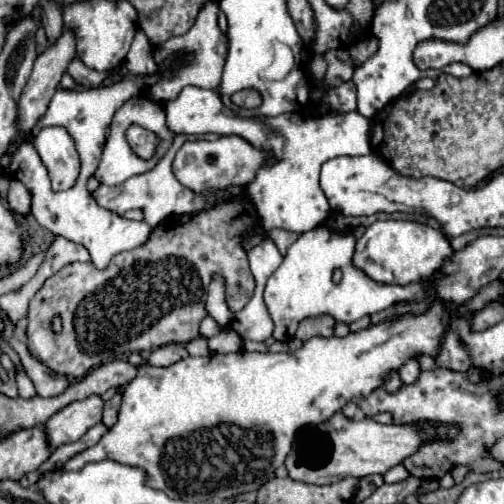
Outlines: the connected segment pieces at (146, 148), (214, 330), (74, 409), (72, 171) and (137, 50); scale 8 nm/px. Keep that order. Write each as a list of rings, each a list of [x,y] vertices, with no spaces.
[[[130,126],[126,130],[126,140],[128,140],[132,152],[136,156],[140,156],[142,160],[150,160],[156,152],[156,146],[160,144],[160,138],[154,132],[140,128],[140,126]]]
[[[206,316],[200,324],[200,336],[204,336],[204,338],[216,336],[220,330],[222,330],[220,324],[216,324],[216,320],[212,320],[212,316]]]
[[[96,394],[72,402],[60,412],[56,412],[48,422],[46,422],[46,432],[48,432],[48,442],[52,448],[58,448],[68,442],[76,442],[84,432],[102,422],[102,410],[104,410],[104,400]]]
[[[60,126],[44,128],[38,136],[32,136],[32,140],[44,166],[48,168],[52,188],[72,188],[72,184],[76,184],[76,176],[80,174],[80,158],[72,136],[68,136],[68,130]]]
[[[138,30],[130,52],[126,54],[126,68],[130,70],[130,74],[152,74],[156,70],[156,62],[152,58],[152,44],[142,30]]]

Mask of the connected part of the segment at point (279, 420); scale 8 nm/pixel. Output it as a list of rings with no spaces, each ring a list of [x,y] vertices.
[[[434,300],[434,304],[424,314],[408,312],[404,316],[396,316],[396,318],[372,324],[372,326],[368,326],[364,330],[350,332],[344,338],[338,338],[338,336],[330,336],[330,338],[314,336],[314,338],[306,340],[302,344],[302,348],[298,348],[294,352],[278,352],[278,354],[274,354],[274,352],[246,352],[246,350],[240,350],[240,352],[234,352],[234,354],[208,354],[208,356],[198,356],[198,358],[188,356],[184,360],[178,360],[176,364],[166,366],[166,368],[156,368],[156,366],[150,366],[150,364],[142,364],[140,370],[138,370],[138,376],[122,392],[122,406],[120,406],[118,422],[102,436],[102,440],[96,446],[80,452],[72,460],[68,460],[62,468],[64,470],[80,470],[80,468],[84,468],[90,462],[100,462],[100,460],[108,460],[110,458],[110,460],[122,462],[126,466],[144,468],[148,472],[150,484],[154,488],[160,488],[170,498],[180,498],[180,500],[190,500],[190,502],[212,500],[212,498],[224,500],[224,498],[234,498],[234,496],[244,494],[244,492],[258,490],[262,484],[266,484],[270,478],[274,478],[276,468],[280,468],[284,464],[284,458],[288,456],[288,452],[292,448],[292,440],[294,440],[298,428],[308,426],[308,424],[322,424],[332,414],[342,410],[348,402],[358,404],[364,396],[368,396],[376,388],[384,386],[386,378],[392,372],[398,372],[410,358],[418,358],[422,354],[436,356],[436,352],[440,352],[440,344],[444,340],[444,332],[446,332],[446,326],[448,326],[448,316],[450,316],[450,304],[446,300]]]

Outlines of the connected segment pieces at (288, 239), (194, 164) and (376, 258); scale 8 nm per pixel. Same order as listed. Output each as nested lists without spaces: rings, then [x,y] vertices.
[[[272,230],[270,234],[272,234],[272,240],[274,240],[274,244],[280,248],[282,254],[286,254],[288,246],[300,236],[300,234],[296,234],[296,232],[286,232],[286,230]]]
[[[222,136],[216,142],[206,142],[206,140],[194,140],[186,142],[176,158],[174,158],[174,174],[176,178],[190,190],[194,192],[204,192],[204,190],[224,190],[232,184],[246,186],[254,180],[256,170],[266,162],[268,154],[252,148],[244,138],[240,136]]]
[[[376,220],[356,244],[354,264],[362,268],[372,280],[384,284],[408,284],[430,278],[452,256],[450,240],[442,230],[410,220]]]

